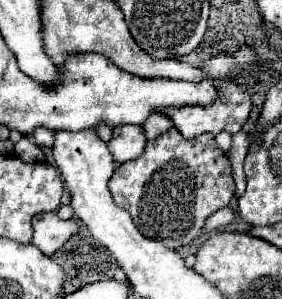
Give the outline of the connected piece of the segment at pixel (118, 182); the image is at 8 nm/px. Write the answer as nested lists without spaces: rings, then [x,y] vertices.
[[[170,128],[168,132],[154,140],[148,140],[140,158],[130,160],[116,168],[108,186],[116,204],[130,212],[134,224],[138,226],[138,230],[142,230],[142,234],[174,250],[190,244],[202,232],[206,218],[212,216],[216,210],[228,206],[230,200],[234,198],[232,166],[226,154],[218,148],[214,134],[202,134],[200,138],[188,140],[174,128]]]

